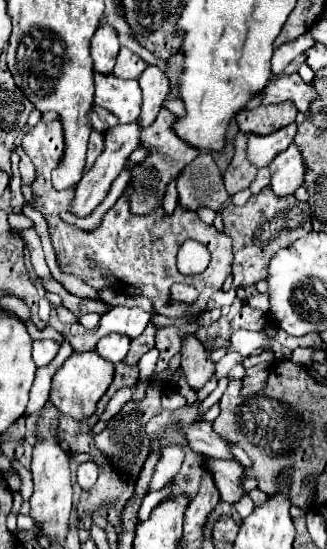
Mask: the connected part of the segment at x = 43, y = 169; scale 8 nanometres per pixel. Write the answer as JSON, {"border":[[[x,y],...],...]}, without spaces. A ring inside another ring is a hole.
{"border":[[[54,120],[48,124],[38,122],[36,126],[32,126],[28,130],[28,134],[22,138],[22,148],[36,166],[36,180],[32,184],[32,192],[34,192],[32,206],[44,214],[44,218],[48,222],[52,246],[60,248],[60,252],[64,252],[64,256],[68,256],[68,264],[72,264],[72,268],[62,268],[64,272],[82,278],[94,290],[114,288],[114,292],[118,292],[118,294],[146,296],[154,304],[154,310],[168,318],[186,318],[188,314],[204,312],[210,296],[224,286],[224,282],[232,270],[232,240],[228,240],[228,236],[224,236],[222,232],[216,232],[214,226],[204,224],[198,216],[190,216],[190,212],[180,212],[180,208],[176,208],[174,214],[170,214],[170,216],[162,214],[162,206],[152,216],[132,216],[126,196],[122,196],[104,214],[100,226],[94,232],[82,232],[80,228],[62,222],[58,216],[60,212],[68,212],[68,204],[72,202],[74,190],[72,192],[56,192],[50,182],[52,168],[56,166],[56,160],[60,160],[60,152],[64,152],[64,136],[62,136],[60,120]],[[188,238],[202,242],[212,256],[208,268],[196,276],[182,276],[176,268],[176,252],[178,252],[180,244]],[[176,282],[194,286],[200,292],[198,302],[192,306],[172,302],[168,290]]]}

